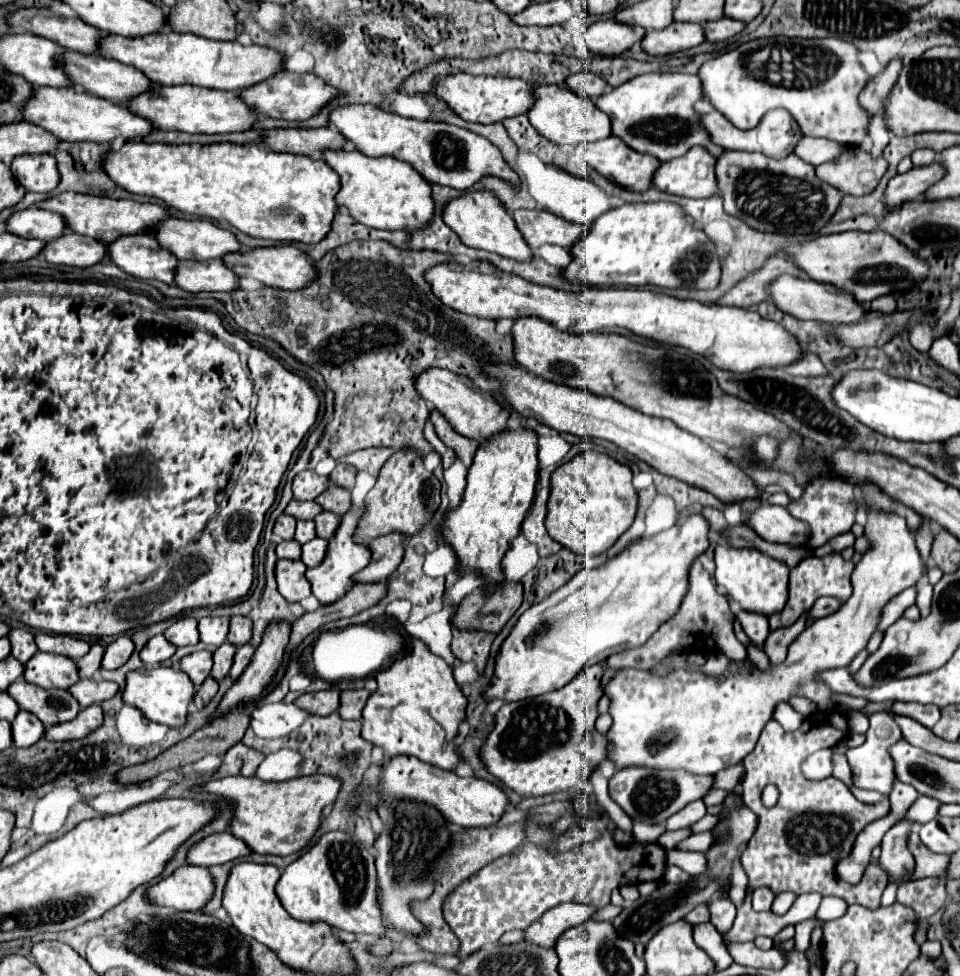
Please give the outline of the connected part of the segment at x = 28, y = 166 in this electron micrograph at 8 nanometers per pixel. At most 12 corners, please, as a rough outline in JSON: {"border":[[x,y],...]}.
{"border":[[19,156],[11,172],[29,192],[61,182],[53,156]]}

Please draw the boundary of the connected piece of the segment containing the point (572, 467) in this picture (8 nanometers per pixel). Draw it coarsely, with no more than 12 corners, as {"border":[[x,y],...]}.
{"border":[[585,450],[551,476],[547,532],[579,556],[633,524],[629,466]]}

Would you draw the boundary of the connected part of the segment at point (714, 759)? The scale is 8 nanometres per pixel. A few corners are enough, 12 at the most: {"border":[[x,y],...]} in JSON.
{"border":[[867,510],[851,598],[765,672],[605,686],[617,768],[717,774],[779,702],[835,712],[883,606],[931,570],[901,516]]}

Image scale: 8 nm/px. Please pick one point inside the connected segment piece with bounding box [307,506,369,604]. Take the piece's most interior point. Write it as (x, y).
(332, 577)

